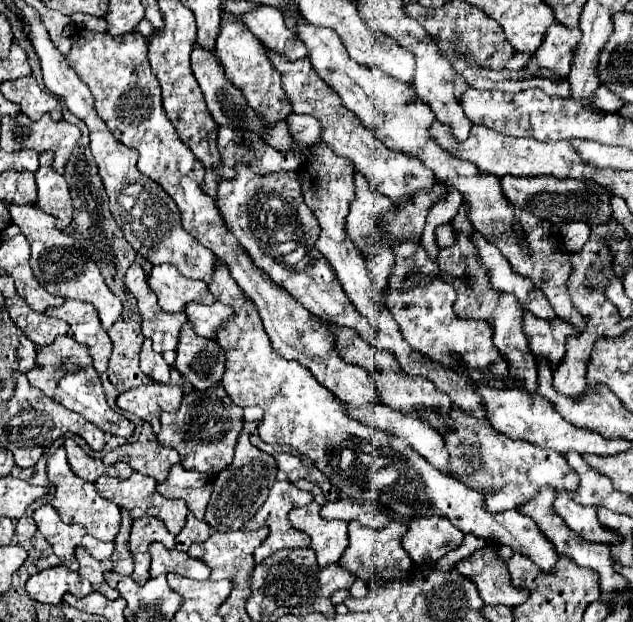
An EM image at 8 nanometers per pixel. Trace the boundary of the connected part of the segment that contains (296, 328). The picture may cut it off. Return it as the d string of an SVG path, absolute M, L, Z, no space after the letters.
M78 30L78 34L72 36L72 48L64 58L68 66L76 70L76 74L92 90L96 100L96 112L106 122L114 138L120 144L138 150L138 170L158 182L178 204L182 214L182 228L202 246L210 248L220 260L226 262L236 284L254 302L272 348L286 360L302 362L302 366L306 366L314 374L314 378L344 404L352 408L358 408L360 404L380 404L382 398L374 374L362 370L360 366L350 366L342 362L334 352L328 328L316 318L312 318L312 314L294 296L290 296L286 290L274 284L262 270L258 270L248 258L246 250L238 246L238 240L230 234L230 230L226 230L226 224L222 222L214 198L210 198L202 190L202 164L178 138L172 122L168 120L162 108L160 84L158 78L154 78L146 58L148 44L150 40L138 32L112 38L108 32Z

